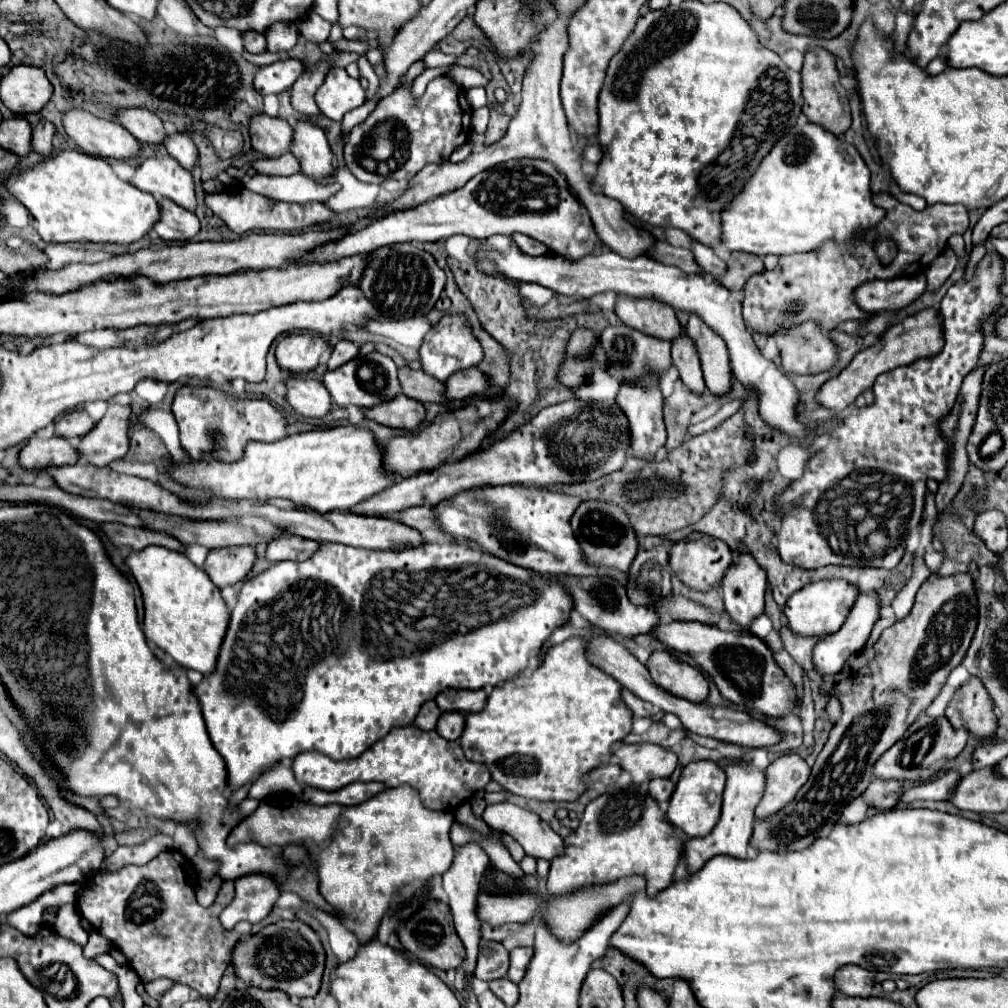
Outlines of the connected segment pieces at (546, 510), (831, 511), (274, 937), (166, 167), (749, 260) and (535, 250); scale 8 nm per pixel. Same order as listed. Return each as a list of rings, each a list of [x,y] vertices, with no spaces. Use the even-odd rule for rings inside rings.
[[[487,486],[465,490],[459,496],[443,500],[435,506],[435,514],[439,516],[439,526],[451,536],[473,540],[485,552],[517,566],[533,568],[537,572],[565,572],[571,576],[605,572],[613,574],[621,584],[625,584],[627,578],[623,572],[585,564],[573,530],[569,528],[569,516],[579,504],[581,500],[573,500],[573,496],[557,496],[553,492],[529,486]]]
[[[987,252],[985,258],[977,264],[977,270],[975,270],[971,282],[967,282],[967,280],[957,282],[955,286],[951,286],[951,288],[947,290],[947,294],[945,294],[945,298],[943,298],[943,302],[941,302],[943,336],[945,336],[945,346],[943,346],[943,350],[941,350],[939,354],[931,356],[931,358],[919,358],[919,360],[915,360],[915,362],[909,364],[909,366],[901,366],[901,368],[895,368],[895,370],[891,370],[891,372],[885,372],[885,374],[877,376],[877,380],[875,380],[875,384],[873,384],[875,404],[873,404],[873,406],[867,406],[867,408],[863,408],[863,410],[855,410],[849,418],[845,418],[843,424],[839,424],[839,426],[833,430],[831,442],[829,442],[825,448],[817,450],[817,454],[809,460],[809,464],[807,464],[807,468],[805,468],[805,474],[803,474],[799,480],[791,482],[791,486],[789,486],[781,496],[777,496],[777,504],[779,504],[779,506],[783,506],[785,502],[793,502],[793,500],[797,500],[799,496],[805,496],[803,502],[801,502],[801,506],[799,506],[793,514],[783,516],[783,524],[781,524],[781,530],[779,530],[779,534],[777,534],[777,538],[779,538],[779,554],[781,554],[783,560],[787,560],[787,564],[795,564],[795,566],[801,566],[801,568],[819,568],[819,566],[827,566],[827,564],[841,564],[841,566],[877,566],[877,568],[887,568],[887,570],[891,570],[891,568],[895,568],[895,566],[901,562],[901,558],[903,558],[903,554],[905,554],[905,538],[907,538],[907,532],[909,532],[911,528],[915,528],[915,526],[921,522],[921,510],[923,510],[923,504],[925,504],[925,480],[927,480],[927,478],[937,478],[937,482],[941,482],[941,480],[945,478],[945,468],[947,468],[947,466],[945,466],[945,452],[947,452],[947,444],[945,444],[945,440],[943,440],[943,436],[941,436],[941,432],[939,432],[939,420],[951,410],[951,406],[953,406],[953,402],[955,402],[955,398],[957,398],[957,392],[959,392],[959,388],[961,388],[961,382],[963,382],[965,374],[969,374],[969,372],[977,366],[977,356],[979,356],[979,352],[981,352],[981,348],[983,348],[983,334],[979,332],[979,322],[981,322],[985,316],[989,316],[989,314],[995,310],[995,306],[999,304],[999,300],[1001,300],[999,280],[1001,280],[1001,278],[1003,278],[1003,276],[1001,276],[1001,258],[999,258],[999,254],[997,254],[997,252]],[[865,452],[869,452],[871,456],[865,458],[865,456],[863,456]],[[853,504],[863,504],[863,506],[867,508],[863,520],[853,520],[853,518],[849,516],[849,506],[853,506]]]
[[[279,920],[265,926],[259,934],[249,936],[249,940],[237,942],[233,948],[231,964],[235,974],[247,986],[257,986],[261,990],[281,990],[287,996],[315,996],[319,992],[325,950],[315,934],[315,930],[297,920]]]
[[[147,158],[137,168],[135,178],[131,182],[139,190],[145,190],[155,198],[169,198],[185,210],[195,210],[197,206],[193,176],[183,170],[173,158]]]
[[[731,252],[727,266],[729,266],[727,274],[723,278],[715,278],[715,280],[721,282],[723,286],[727,286],[729,290],[743,288],[743,282],[747,282],[751,274],[765,268],[763,258],[757,254],[749,254],[749,252]]]
[[[513,234],[511,238],[513,238],[515,244],[517,244],[525,254],[529,254],[529,256],[541,256],[541,254],[547,252],[545,244],[533,240],[531,236],[525,236],[525,234]]]

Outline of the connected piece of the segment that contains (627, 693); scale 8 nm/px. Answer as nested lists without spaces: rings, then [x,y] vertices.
[[[623,688],[623,690],[621,690],[621,698],[623,698],[623,702],[629,706],[629,710],[631,710],[635,716],[651,716],[651,714],[653,714],[653,706],[651,706],[649,702],[637,698],[631,690]]]

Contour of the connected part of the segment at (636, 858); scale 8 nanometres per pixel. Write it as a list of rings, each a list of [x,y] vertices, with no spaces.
[[[629,786],[619,792],[607,792],[599,798],[591,800],[585,808],[585,814],[581,818],[579,828],[565,838],[569,848],[565,850],[565,856],[557,856],[557,860],[551,860],[551,870],[547,878],[547,896],[557,898],[565,896],[569,892],[577,892],[579,888],[587,888],[593,884],[611,884],[615,880],[627,878],[627,876],[641,876],[645,878],[645,892],[647,896],[655,896],[659,890],[667,888],[673,882],[673,872],[679,860],[679,854],[683,850],[683,844],[673,836],[667,822],[663,822],[663,816],[651,796],[643,796],[647,792],[641,792],[637,786]]]

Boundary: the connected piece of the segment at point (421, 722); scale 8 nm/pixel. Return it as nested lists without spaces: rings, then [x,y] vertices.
[[[433,700],[425,702],[419,710],[419,714],[415,716],[413,724],[421,730],[435,730],[435,724],[437,724],[437,716],[441,714],[441,710],[437,708],[437,704]]]

